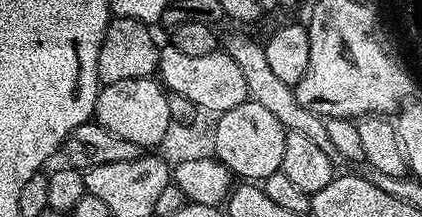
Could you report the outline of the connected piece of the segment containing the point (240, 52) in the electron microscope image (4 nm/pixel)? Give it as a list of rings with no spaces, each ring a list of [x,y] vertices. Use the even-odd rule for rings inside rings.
[[[234,34],[227,42],[225,39],[224,50],[232,56],[232,60],[236,60],[236,64],[240,64],[240,72],[244,72],[244,80],[250,89],[249,97],[253,102],[268,108],[268,112],[273,112],[276,120],[284,124],[287,132],[300,132],[300,136],[308,136],[308,140],[313,140],[327,154],[328,160],[332,160],[335,164],[343,161],[340,151],[334,147],[332,139],[328,136],[326,119],[316,112],[308,112],[308,108],[304,108],[304,104],[296,100],[293,86],[284,84],[284,80],[279,80],[274,75],[272,67],[268,64],[265,45],[257,43],[246,34]]]

